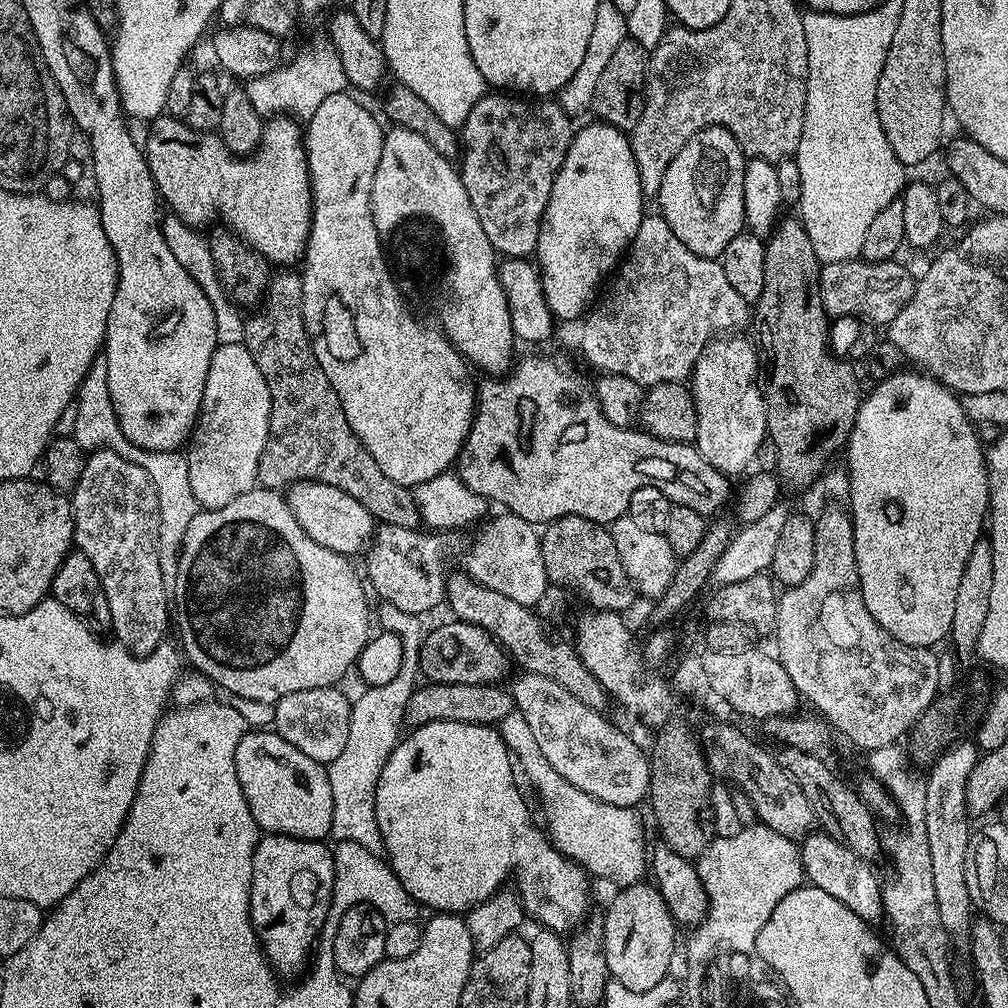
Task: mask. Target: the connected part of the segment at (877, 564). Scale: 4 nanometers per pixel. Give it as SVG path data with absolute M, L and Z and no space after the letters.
M897 370L884 376L876 385L872 393L865 395L860 402L860 409L854 418L854 426L846 441L848 448L848 464L846 471L850 490L848 491L847 507L850 509L852 525L854 526L854 558L860 579L862 598L866 602L866 610L891 636L898 638L898 642L918 646L919 648L932 648L940 638L951 633L954 622L954 601L958 595L958 582L962 582L962 570L966 566L966 558L970 558L970 550L974 550L974 542L982 538L986 528L986 517L989 515L988 507L988 462L985 449L977 436L977 429L970 423L963 410L961 397L945 384L940 383L933 376L920 370L904 372Z

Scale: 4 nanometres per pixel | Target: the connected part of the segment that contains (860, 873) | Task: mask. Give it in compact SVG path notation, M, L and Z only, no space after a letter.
M823 830L813 831L804 837L799 845L800 861L804 867L804 875L807 883L818 890L826 890L830 898L838 898L842 906L854 910L858 918L869 922L878 921L884 915L884 898L882 884L872 873L873 865L864 860L854 850L850 850L842 842L838 842L833 836Z

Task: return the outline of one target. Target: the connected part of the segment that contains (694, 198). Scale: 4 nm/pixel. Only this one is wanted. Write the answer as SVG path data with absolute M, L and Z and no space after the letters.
M704 128L674 154L658 193L659 215L674 230L678 242L699 256L719 258L732 239L745 231L744 166L746 157L740 143L725 128Z

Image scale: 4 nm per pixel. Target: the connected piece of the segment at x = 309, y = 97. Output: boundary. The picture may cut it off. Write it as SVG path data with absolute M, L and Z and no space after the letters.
M316 44L308 52L300 53L288 66L260 75L245 83L244 89L251 104L261 116L311 113L330 94L345 91L348 83L337 52L327 44Z

